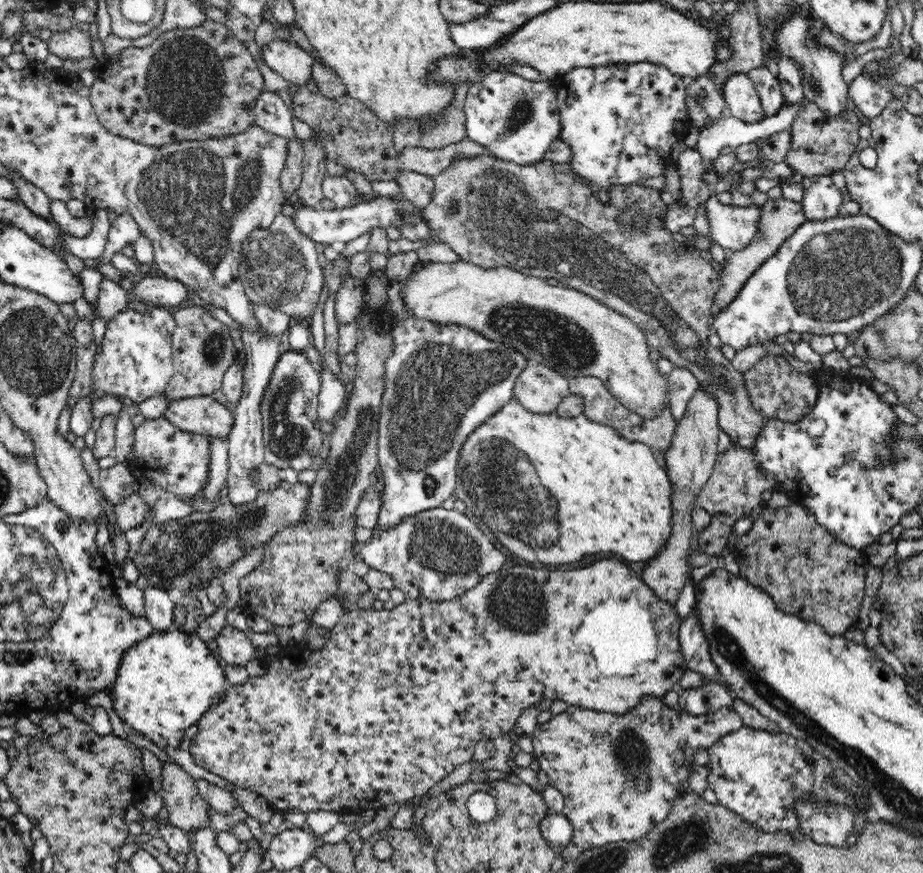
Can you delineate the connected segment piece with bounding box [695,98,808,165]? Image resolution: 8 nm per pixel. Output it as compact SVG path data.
M804 98L802 103L796 103L795 105L788 105L786 103L778 112L773 116L765 116L760 122L744 122L739 118L732 117L730 114L722 116L720 118L710 121L707 125L700 128L698 136L698 145L695 147L698 153L702 155L704 163L709 164L711 161L716 159L718 155L722 154L723 150L734 149L741 146L742 144L750 144L759 139L768 139L772 137L775 131L782 131L790 129L798 110L804 106L804 102L807 102Z

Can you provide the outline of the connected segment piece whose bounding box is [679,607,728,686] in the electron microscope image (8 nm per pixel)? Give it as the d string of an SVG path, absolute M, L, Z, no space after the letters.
M694 607L692 609L688 617L681 622L679 629L679 645L684 662L688 669L728 686L726 682L723 682L719 668L711 659L709 641L702 632Z

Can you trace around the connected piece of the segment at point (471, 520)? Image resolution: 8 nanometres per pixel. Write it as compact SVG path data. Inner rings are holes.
M440 506L406 518L401 524L382 533L379 539L365 544L356 543L355 557L356 560L364 561L370 569L390 574L393 583L402 590L406 599L424 597L432 601L451 601L476 586L484 575L497 573L507 562L506 556L492 544L481 528L485 528L484 523L468 509L462 513Z

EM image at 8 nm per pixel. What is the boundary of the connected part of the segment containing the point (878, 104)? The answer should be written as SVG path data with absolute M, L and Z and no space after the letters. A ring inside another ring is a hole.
M863 76L848 86L851 106L856 106L866 118L878 116L895 99L887 87Z

